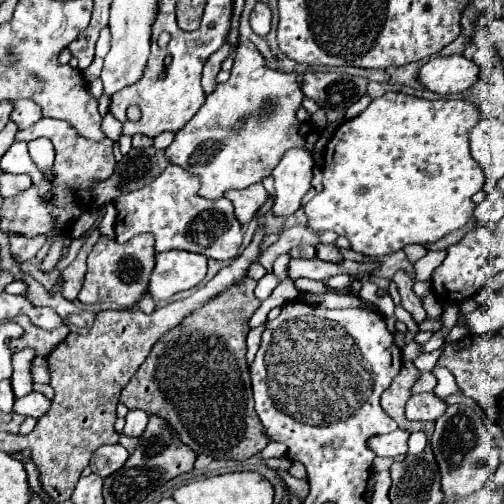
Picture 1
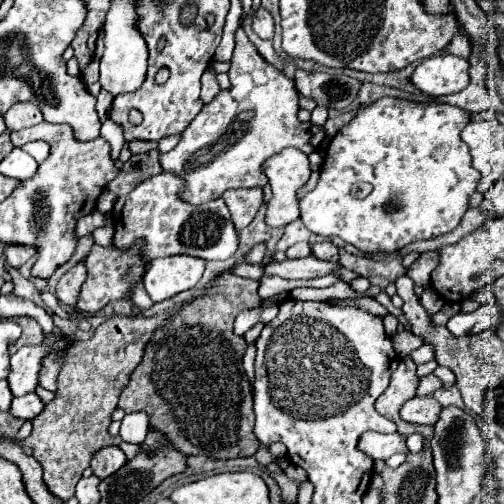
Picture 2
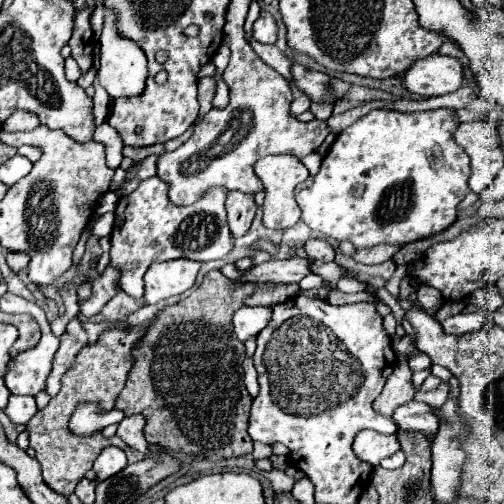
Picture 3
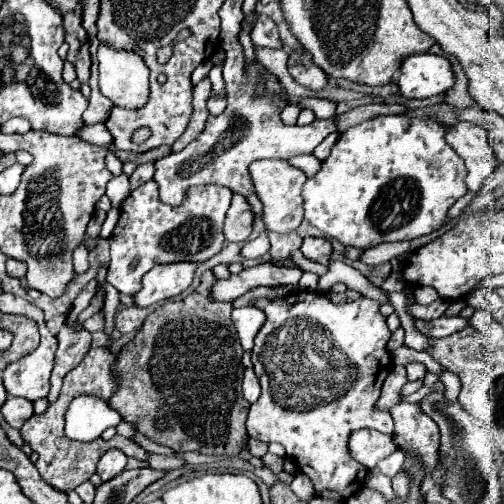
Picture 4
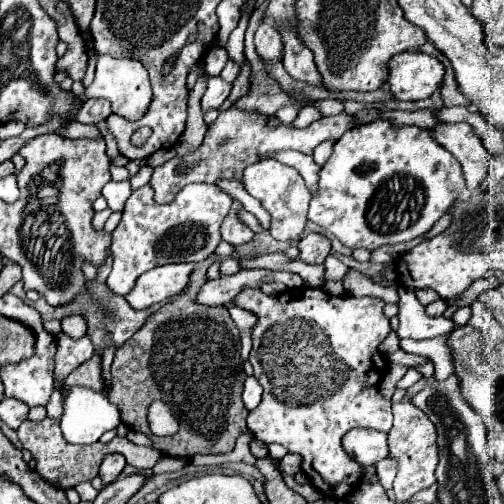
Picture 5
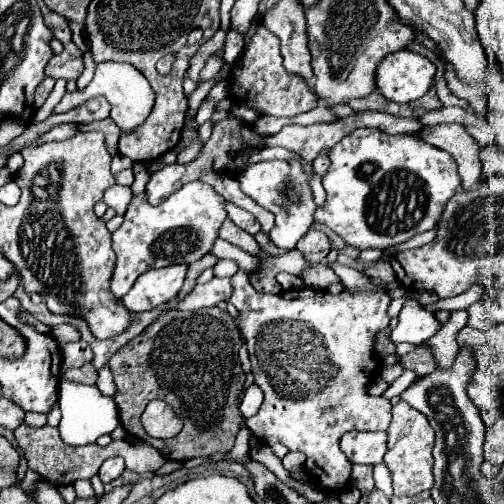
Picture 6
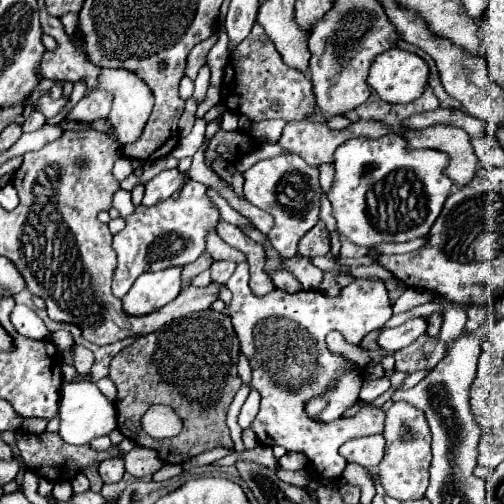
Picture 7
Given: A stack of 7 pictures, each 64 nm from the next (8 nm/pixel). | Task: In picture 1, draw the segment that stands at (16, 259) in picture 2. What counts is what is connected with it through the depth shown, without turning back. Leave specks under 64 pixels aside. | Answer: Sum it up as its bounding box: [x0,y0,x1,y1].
[10,236,46,262]

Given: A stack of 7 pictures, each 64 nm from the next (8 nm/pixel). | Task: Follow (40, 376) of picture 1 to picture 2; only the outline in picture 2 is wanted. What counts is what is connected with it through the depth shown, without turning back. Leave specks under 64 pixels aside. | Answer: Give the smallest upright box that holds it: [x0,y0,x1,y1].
[40,352,60,390]

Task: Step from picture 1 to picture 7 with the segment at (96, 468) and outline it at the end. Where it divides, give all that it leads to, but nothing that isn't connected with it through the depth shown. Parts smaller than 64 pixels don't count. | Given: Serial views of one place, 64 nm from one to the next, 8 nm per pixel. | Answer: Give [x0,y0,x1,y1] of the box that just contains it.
[98,458,124,484]

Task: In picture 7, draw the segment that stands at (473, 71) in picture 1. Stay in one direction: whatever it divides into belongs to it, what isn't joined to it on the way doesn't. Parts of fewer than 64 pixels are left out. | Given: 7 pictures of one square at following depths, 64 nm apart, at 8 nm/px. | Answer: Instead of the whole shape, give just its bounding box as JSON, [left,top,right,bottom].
[368,48,430,104]

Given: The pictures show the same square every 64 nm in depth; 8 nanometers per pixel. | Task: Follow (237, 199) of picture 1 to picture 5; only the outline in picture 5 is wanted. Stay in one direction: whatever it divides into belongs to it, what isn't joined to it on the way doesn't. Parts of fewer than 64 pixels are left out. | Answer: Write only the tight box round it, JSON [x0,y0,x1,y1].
[222,200,254,244]

